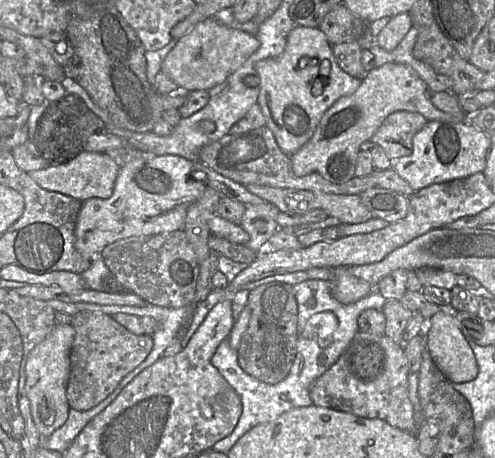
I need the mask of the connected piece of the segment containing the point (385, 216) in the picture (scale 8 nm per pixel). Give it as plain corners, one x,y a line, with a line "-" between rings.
373,187
359,194
364,206
372,218
381,218
389,224
406,217
409,197
401,193
379,187

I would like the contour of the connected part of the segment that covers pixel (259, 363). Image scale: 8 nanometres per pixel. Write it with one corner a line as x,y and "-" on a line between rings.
271,282
249,291
246,307
250,310
249,325
238,348
238,363
249,375
266,384
284,380
297,354
298,307
293,286

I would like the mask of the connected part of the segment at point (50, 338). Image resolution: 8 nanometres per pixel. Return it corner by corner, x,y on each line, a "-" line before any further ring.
71,324
55,325
50,334
29,353
25,364
25,393
41,437
48,437
67,420
70,407
66,389
70,375
70,352
75,338

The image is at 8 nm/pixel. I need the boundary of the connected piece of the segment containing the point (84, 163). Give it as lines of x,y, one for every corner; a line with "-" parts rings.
82,151
64,164
50,165
27,174
45,190
59,192
84,202
90,198
110,198
114,191
119,169
117,163
106,153

